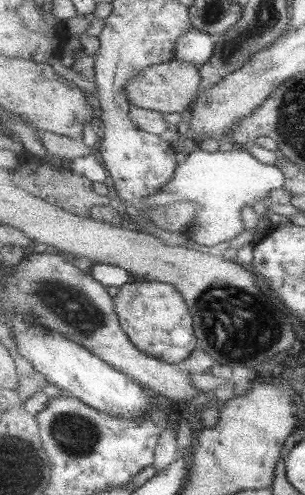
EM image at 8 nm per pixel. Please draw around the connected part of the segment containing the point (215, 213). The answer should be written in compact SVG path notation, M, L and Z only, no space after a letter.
M231 148L207 152L196 150L178 161L175 178L167 182L157 194L144 198L148 208L181 202L198 204L198 211L187 232L182 232L193 246L207 246L214 249L217 244L235 240L246 224L242 215L244 206L265 200L271 192L285 187L285 174L277 165L263 164L249 152L249 148Z

